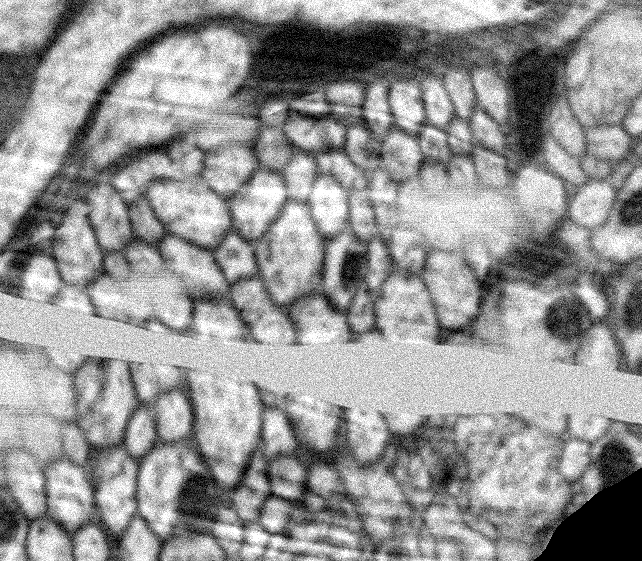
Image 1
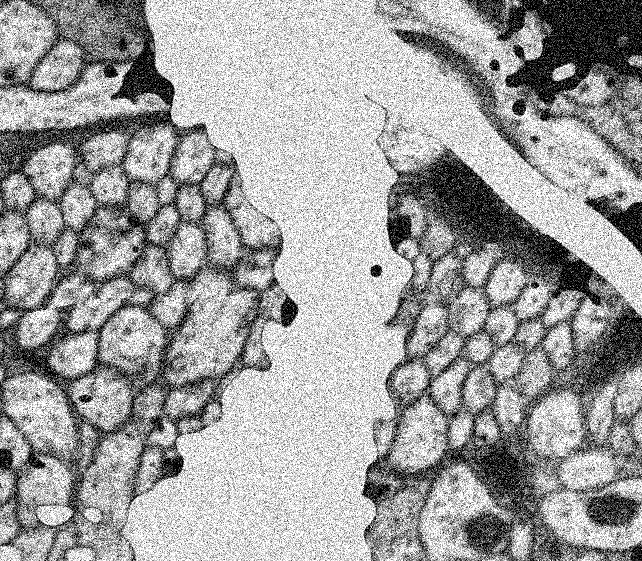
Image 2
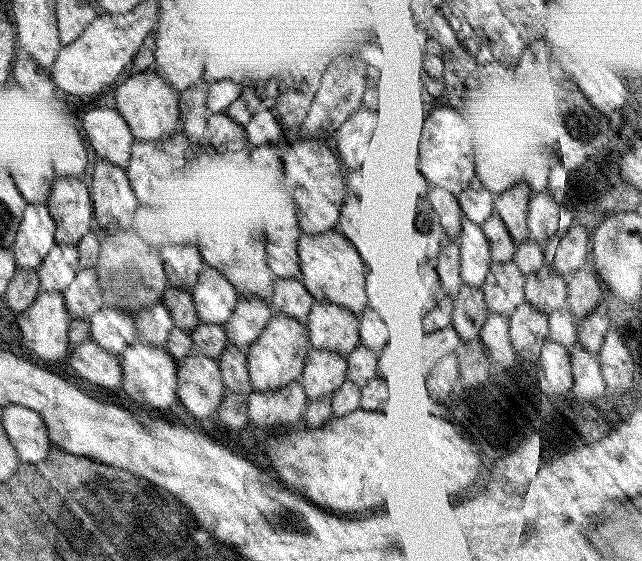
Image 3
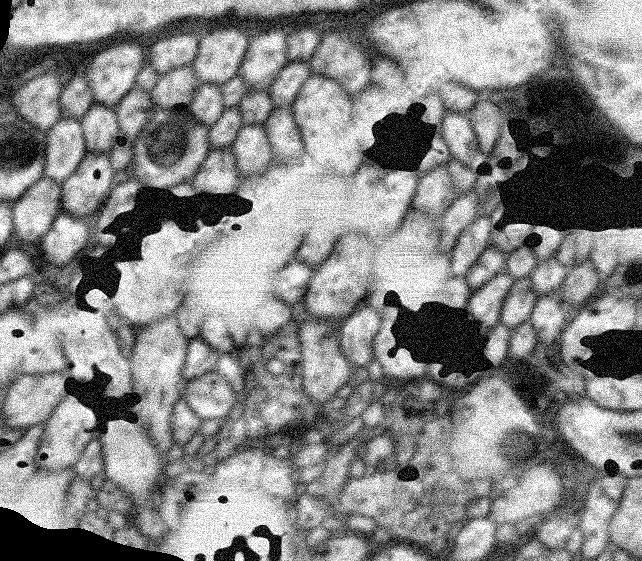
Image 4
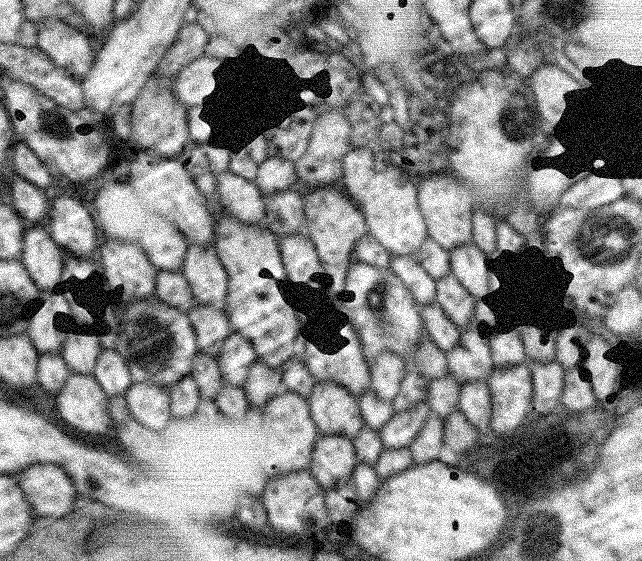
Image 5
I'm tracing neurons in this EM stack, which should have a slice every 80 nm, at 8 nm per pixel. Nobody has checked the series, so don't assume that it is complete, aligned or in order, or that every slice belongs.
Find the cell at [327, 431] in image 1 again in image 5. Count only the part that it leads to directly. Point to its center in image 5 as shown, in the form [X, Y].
[335, 224]

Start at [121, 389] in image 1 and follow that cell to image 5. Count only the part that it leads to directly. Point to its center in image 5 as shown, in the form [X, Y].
[159, 342]

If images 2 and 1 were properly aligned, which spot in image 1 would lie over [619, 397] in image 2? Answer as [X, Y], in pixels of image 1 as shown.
[558, 134]

